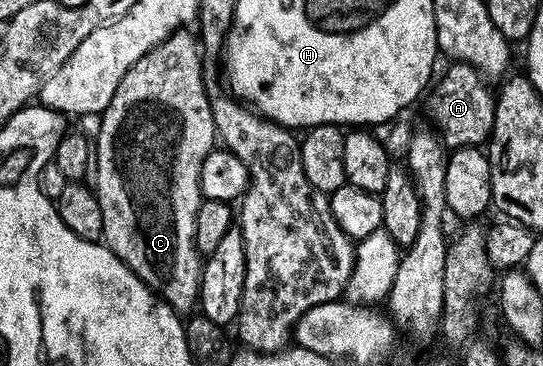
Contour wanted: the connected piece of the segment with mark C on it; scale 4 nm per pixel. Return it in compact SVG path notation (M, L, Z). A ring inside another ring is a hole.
M183 28L170 35L157 46L148 51L128 72L124 72L124 80L116 84L116 92L108 104L108 108L100 115L102 123L98 126L98 142L92 146L92 181L93 189L100 200L100 212L104 216L104 232L102 237L105 245L110 251L130 269L130 273L138 277L151 292L157 294L162 301L167 302L179 315L186 316L198 306L198 285L202 279L203 255L199 254L198 247L194 244L194 233L196 232L196 216L204 201L202 197L202 185L200 184L200 172L204 168L204 160L208 152L215 149L216 131L212 120L212 104L210 94L206 85L207 79L204 77L204 58L200 53L200 42L193 33L190 35L189 29Z

